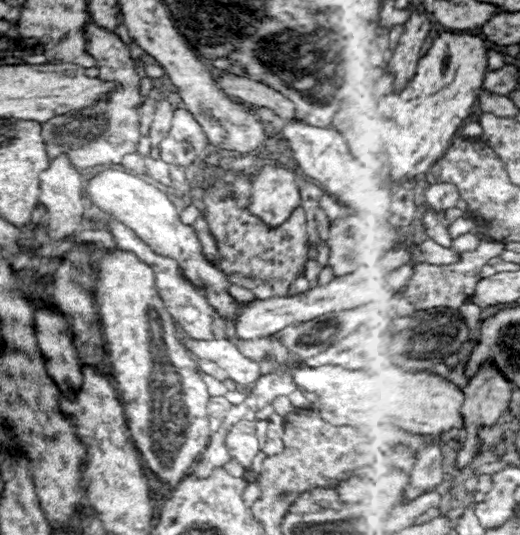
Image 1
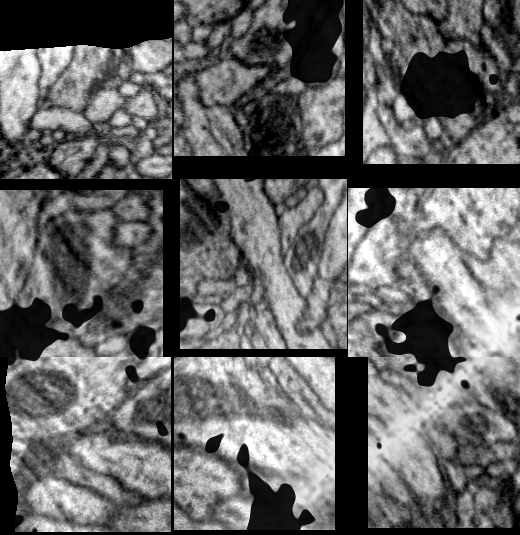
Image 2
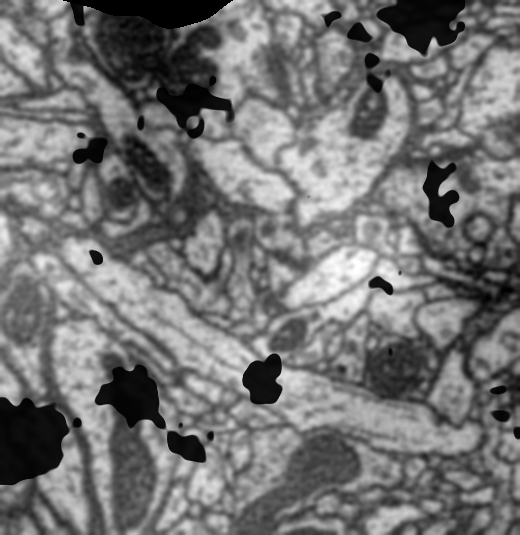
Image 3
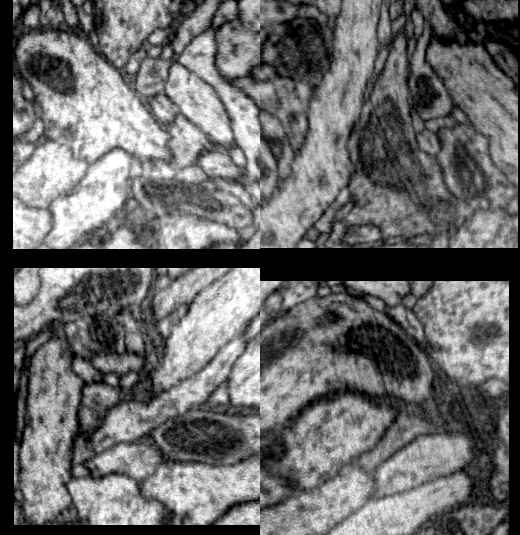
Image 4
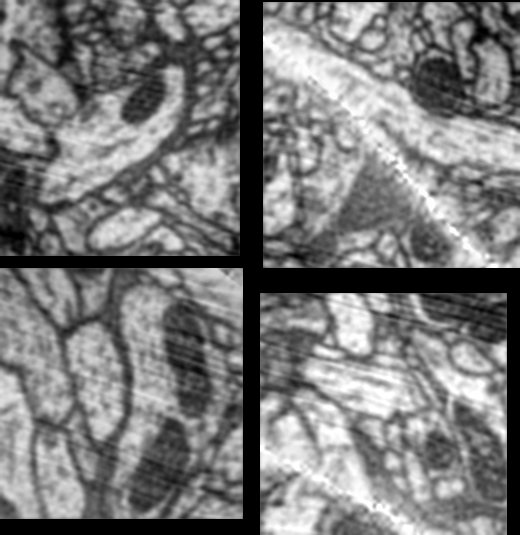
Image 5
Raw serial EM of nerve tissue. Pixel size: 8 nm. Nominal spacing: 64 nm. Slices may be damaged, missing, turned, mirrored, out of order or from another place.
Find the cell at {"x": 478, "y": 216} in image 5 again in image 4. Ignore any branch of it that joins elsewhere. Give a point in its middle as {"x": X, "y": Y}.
{"x": 419, "y": 22}

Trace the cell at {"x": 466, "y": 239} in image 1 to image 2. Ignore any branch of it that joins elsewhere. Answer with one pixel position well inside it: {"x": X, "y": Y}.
{"x": 385, "y": 91}

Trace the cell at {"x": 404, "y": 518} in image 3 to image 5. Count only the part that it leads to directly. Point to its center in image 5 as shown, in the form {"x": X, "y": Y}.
{"x": 429, "y": 243}

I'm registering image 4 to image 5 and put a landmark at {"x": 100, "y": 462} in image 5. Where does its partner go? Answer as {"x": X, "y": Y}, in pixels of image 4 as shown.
{"x": 390, "y": 422}

